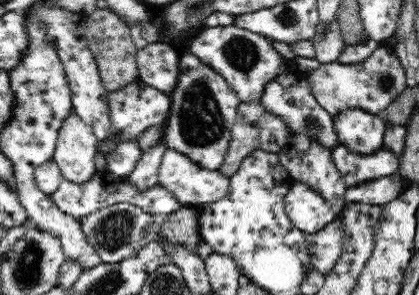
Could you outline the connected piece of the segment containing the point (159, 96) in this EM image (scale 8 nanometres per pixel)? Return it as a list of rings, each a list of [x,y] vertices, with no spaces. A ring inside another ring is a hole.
[[[137,81],[125,88],[108,93],[108,106],[111,119],[110,139],[119,142],[136,140],[148,128],[152,126],[164,127],[171,114],[172,100],[170,93],[161,92],[158,89]]]

